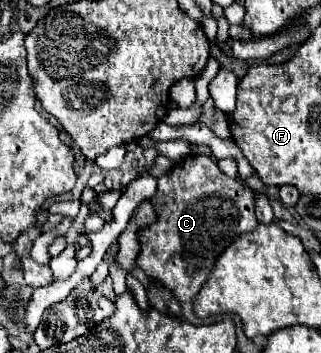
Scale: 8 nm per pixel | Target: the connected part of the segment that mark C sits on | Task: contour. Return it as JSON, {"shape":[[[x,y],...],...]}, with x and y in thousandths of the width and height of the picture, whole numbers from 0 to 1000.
{"shape":[[[614,436],[570,448],[558,465],[539,470],[526,493],[502,499],[489,516],[495,527],[483,578],[508,584],[508,601],[495,606],[495,623],[483,635],[439,652],[439,759],[458,788],[526,816],[558,856],[595,856],[614,839],[626,805],[645,793],[670,731],[726,686],[732,669],[801,646],[788,538],[738,504],[701,499],[657,442]]]}

